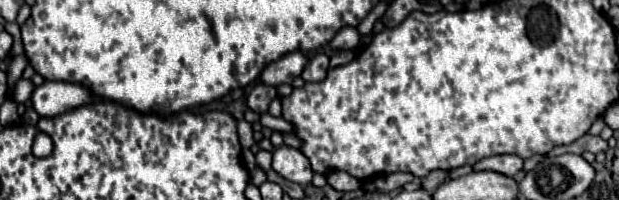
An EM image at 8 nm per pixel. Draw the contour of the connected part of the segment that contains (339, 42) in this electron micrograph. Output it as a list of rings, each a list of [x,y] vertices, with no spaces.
[[[346,27],[346,29],[340,29],[334,35],[330,45],[334,49],[356,49],[360,45],[360,35],[358,35],[358,31],[354,27]]]

